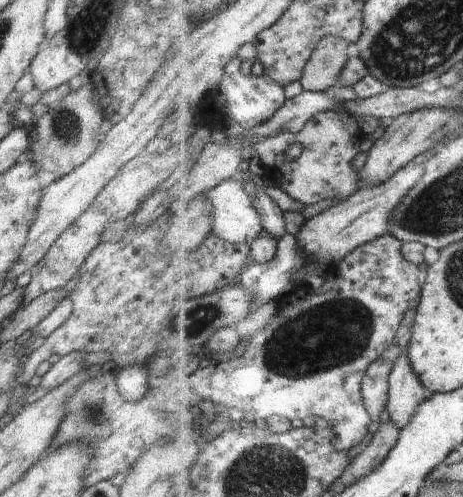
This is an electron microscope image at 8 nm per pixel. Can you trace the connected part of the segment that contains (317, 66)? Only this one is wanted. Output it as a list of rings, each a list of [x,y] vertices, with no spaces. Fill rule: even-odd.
[[[325,37],[325,40],[319,43],[319,49],[317,49],[317,53],[314,53],[314,57],[311,57],[307,71],[304,73],[303,81],[301,82],[304,89],[314,92],[325,92],[331,87],[336,87],[341,80],[345,67],[349,63],[350,47],[351,43],[347,39],[343,39],[343,37]]]

